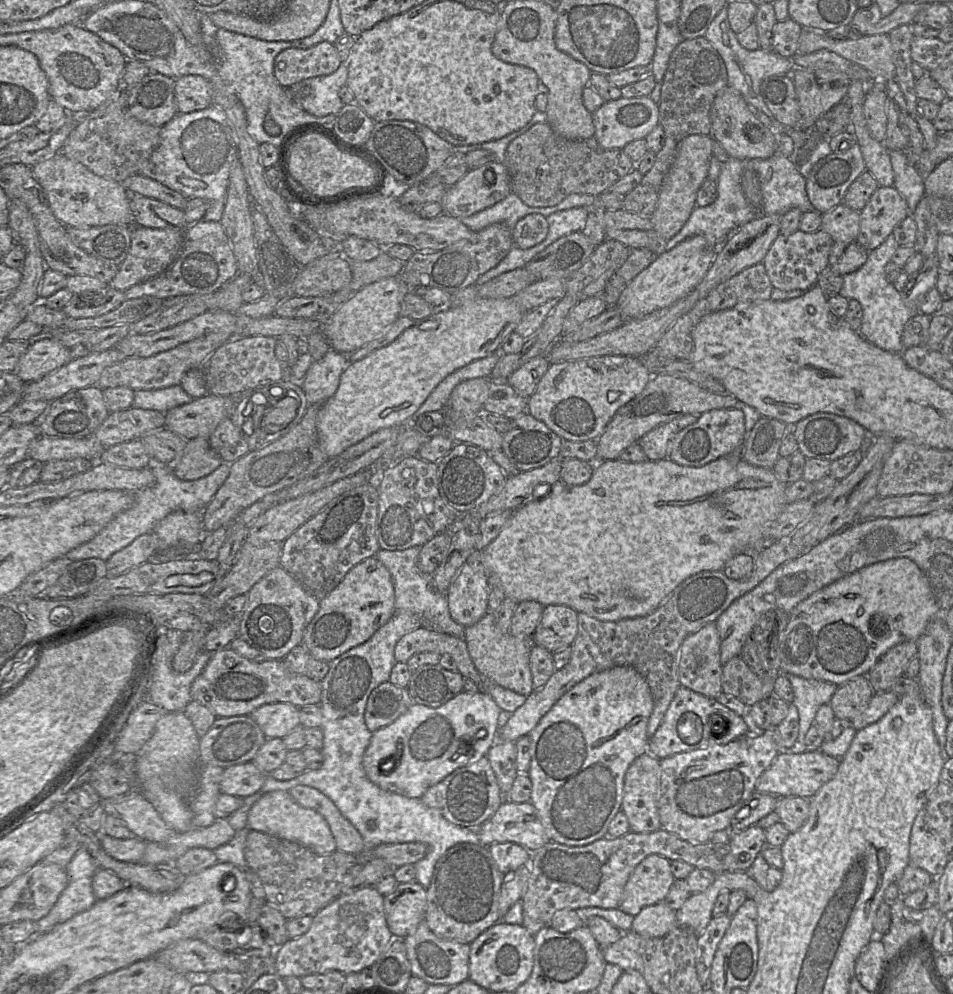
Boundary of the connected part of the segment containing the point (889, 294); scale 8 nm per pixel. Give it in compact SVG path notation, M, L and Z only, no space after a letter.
M891 233L879 247L869 251L867 261L861 268L843 276L843 286L839 292L841 296L855 299L861 304L862 322L858 330L860 335L875 346L892 353L903 352L901 336L904 326L911 317L919 313L908 306L902 293L885 276L885 266L891 261L898 246L894 234Z

